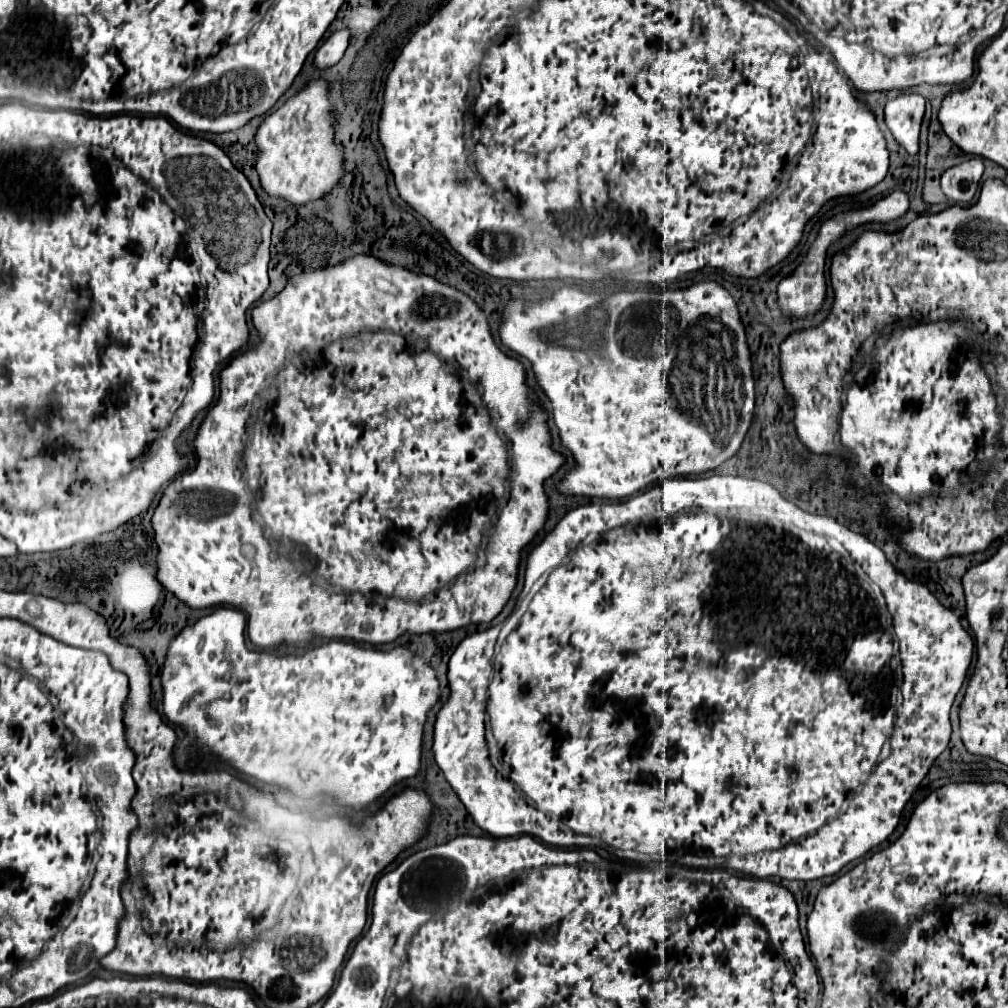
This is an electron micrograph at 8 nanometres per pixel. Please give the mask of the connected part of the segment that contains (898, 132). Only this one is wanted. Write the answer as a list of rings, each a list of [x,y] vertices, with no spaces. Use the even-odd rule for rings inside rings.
[[[916,93],[900,95],[888,101],[884,109],[884,121],[888,129],[910,155],[918,153],[918,135],[924,111],[926,111],[926,99]]]

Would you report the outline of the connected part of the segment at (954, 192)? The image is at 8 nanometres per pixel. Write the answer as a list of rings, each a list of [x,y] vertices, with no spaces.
[[[978,157],[968,159],[960,165],[954,165],[942,173],[942,191],[950,201],[966,203],[970,201],[976,191],[982,177],[984,165]]]

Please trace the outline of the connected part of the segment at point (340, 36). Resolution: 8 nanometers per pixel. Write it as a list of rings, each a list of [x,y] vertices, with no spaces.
[[[348,27],[338,29],[338,31],[332,31],[330,37],[316,51],[316,61],[314,63],[320,69],[326,69],[326,67],[336,65],[342,59],[344,51],[348,47],[348,41],[350,41],[350,29]]]

